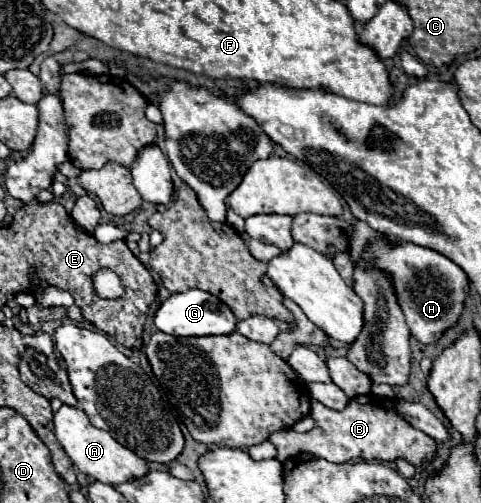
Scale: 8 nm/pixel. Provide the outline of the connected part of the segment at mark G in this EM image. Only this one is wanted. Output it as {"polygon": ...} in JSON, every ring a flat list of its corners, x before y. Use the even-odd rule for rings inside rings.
{"polygon":[[189,289,185,293,169,295,159,305,153,323,163,333,169,333,175,337,191,337,191,335,227,335,227,333,233,333,237,319,233,317,231,309,223,301,213,297,211,293,201,291,201,289]]}

